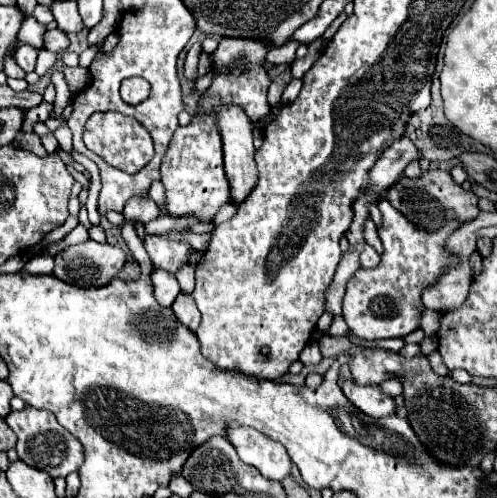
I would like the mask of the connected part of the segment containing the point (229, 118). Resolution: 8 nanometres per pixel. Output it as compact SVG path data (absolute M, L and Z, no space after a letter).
M225 106L217 114L221 138L223 138L223 154L225 154L225 174L231 186L231 202L233 206L239 206L245 202L245 198L251 194L251 190L257 186L257 164L253 160L255 148L253 148L253 122L247 118L247 114L237 106Z

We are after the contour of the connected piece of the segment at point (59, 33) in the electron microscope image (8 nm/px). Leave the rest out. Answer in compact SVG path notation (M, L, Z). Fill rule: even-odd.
M55 28L55 30L47 30L45 32L45 48L51 52L63 52L69 46L69 38L63 30Z

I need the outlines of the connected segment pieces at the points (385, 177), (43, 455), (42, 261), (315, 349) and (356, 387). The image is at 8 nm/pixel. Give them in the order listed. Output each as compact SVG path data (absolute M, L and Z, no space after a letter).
M405 136L389 150L383 152L383 156L377 160L377 164L371 170L371 186L365 190L365 194L383 194L389 186L393 186L407 168L409 162L421 160L419 148Z
M25 406L19 412L15 412L15 410L9 412L9 416L5 420L17 436L17 454L27 466L43 470L43 472L51 474L53 478L67 476L67 474L79 470L79 466L83 462L83 446L65 428L59 426L59 422L55 420L55 416L51 412Z
M41 254L41 256L33 256L27 260L27 266L23 268L29 274L53 274L53 256L49 254Z
M310 342L300 353L299 360L304 365L314 365L322 360L321 352L317 342Z
M345 382L341 390L361 412L371 418L385 418L395 414L393 398L385 396L379 386L361 386L357 382Z

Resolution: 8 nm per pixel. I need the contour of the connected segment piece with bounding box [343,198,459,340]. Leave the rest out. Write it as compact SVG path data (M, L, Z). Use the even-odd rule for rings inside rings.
M385 198L379 202L379 210L383 214L383 228L379 228L379 238L385 248L381 264L373 270L359 268L347 284L343 298L343 318L349 330L365 340L403 338L419 328L419 314L423 308L419 298L421 290L435 284L445 268L455 264L455 258L445 252L443 244L445 238L449 238L459 228L457 222L451 222L437 232L417 230Z

